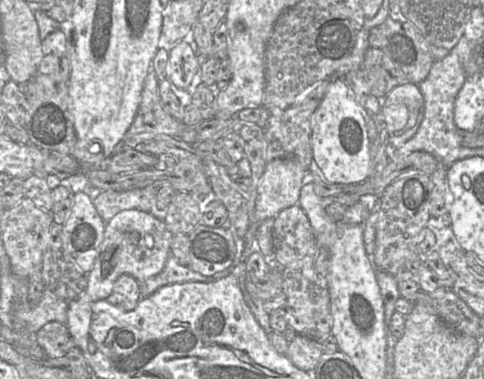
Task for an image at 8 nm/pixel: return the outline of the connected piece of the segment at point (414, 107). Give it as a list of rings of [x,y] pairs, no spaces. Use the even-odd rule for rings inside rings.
[[[415,84],[393,88],[382,100],[381,112],[393,147],[399,147],[417,132],[424,115],[424,99]]]

